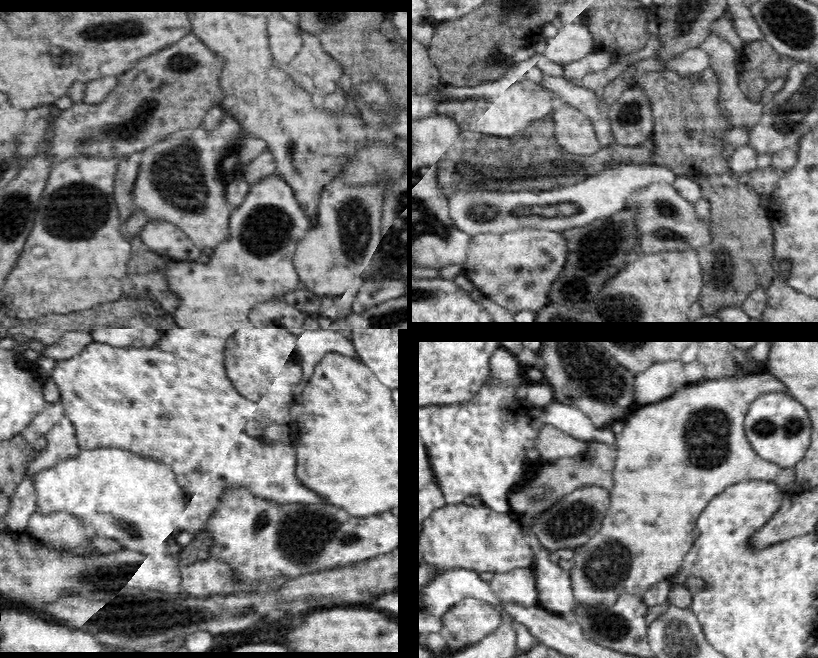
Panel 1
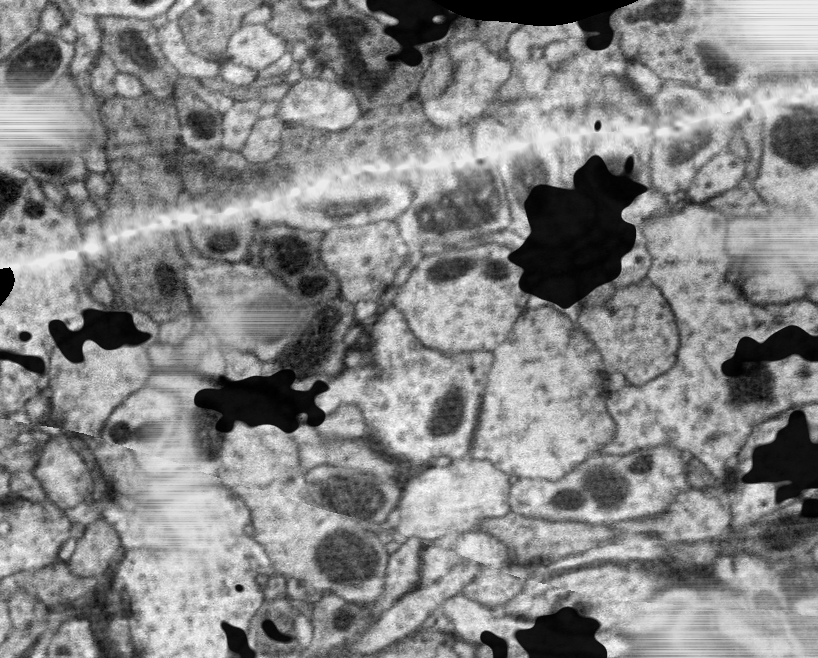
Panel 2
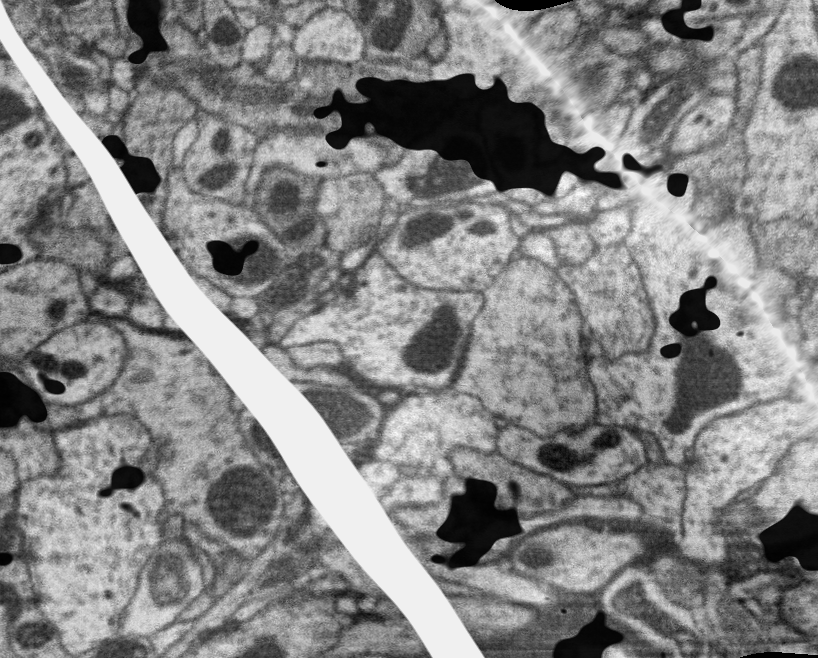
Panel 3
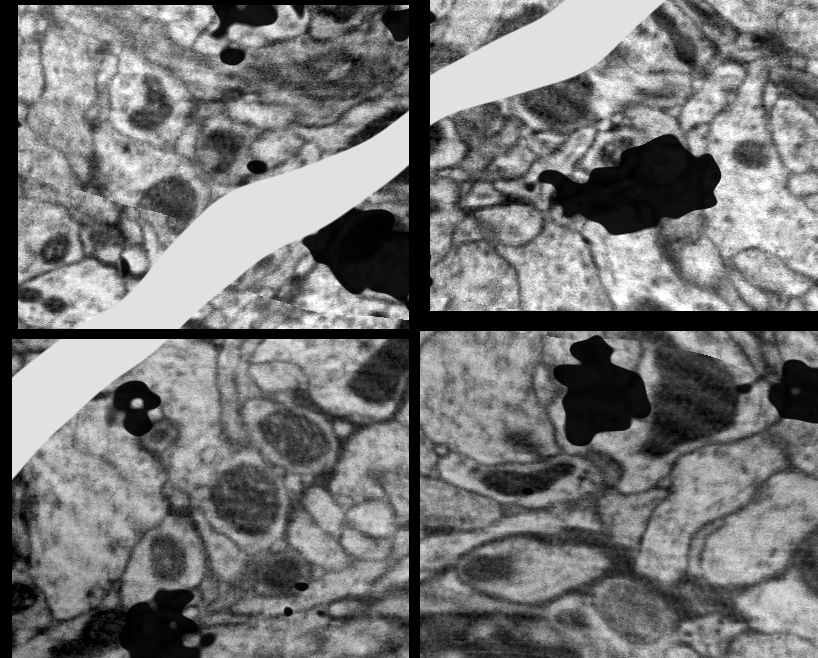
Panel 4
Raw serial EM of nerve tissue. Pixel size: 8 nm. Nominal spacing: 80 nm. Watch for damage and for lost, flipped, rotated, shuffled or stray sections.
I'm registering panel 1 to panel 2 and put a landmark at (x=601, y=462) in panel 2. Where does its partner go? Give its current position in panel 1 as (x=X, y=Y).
(x=306, y=508)

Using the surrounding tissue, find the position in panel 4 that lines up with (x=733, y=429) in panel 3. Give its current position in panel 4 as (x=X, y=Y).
(x=719, y=459)

